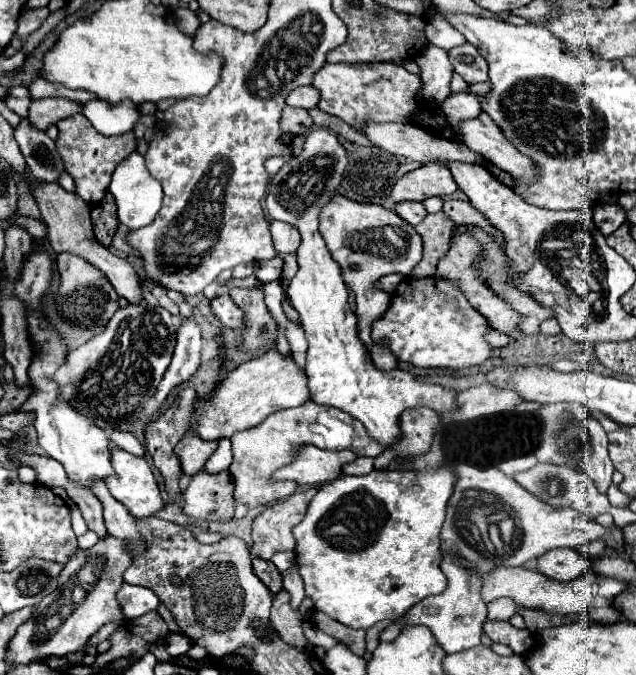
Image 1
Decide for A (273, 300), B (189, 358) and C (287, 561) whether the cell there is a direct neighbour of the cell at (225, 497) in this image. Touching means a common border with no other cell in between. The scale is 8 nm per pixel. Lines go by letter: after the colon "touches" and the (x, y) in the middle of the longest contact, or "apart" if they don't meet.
A: apart
B: apart
C: apart

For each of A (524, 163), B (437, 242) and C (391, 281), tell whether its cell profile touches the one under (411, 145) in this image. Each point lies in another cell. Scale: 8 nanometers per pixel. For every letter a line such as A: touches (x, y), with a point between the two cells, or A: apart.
A: touches (472, 150)
B: apart
C: apart

